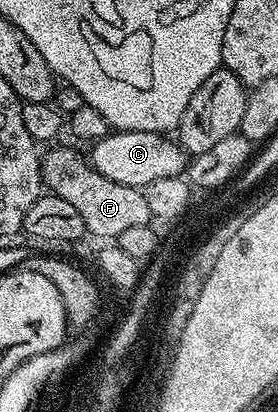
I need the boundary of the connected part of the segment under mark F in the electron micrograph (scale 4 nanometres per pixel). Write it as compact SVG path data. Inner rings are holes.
M57 145L55 148L57 150L52 150L49 152L49 154L45 153L42 158L42 182L45 187L51 193L57 194L58 196L62 196L62 200L67 200L69 204L74 204L74 209L77 210L78 216L82 216L82 220L84 221L84 228L85 231L89 235L93 234L96 238L108 238L104 240L114 240L118 235L124 231L126 228L135 228L137 224L149 224L153 221L153 215L150 210L150 204L146 204L146 196L144 195L143 189L134 187L134 186L127 186L126 184L114 184L114 180L106 180L106 176L102 176L102 172L98 172L94 167L92 167L91 161L87 157L84 158L82 155L79 154L76 150L71 150L68 146L60 146Z

